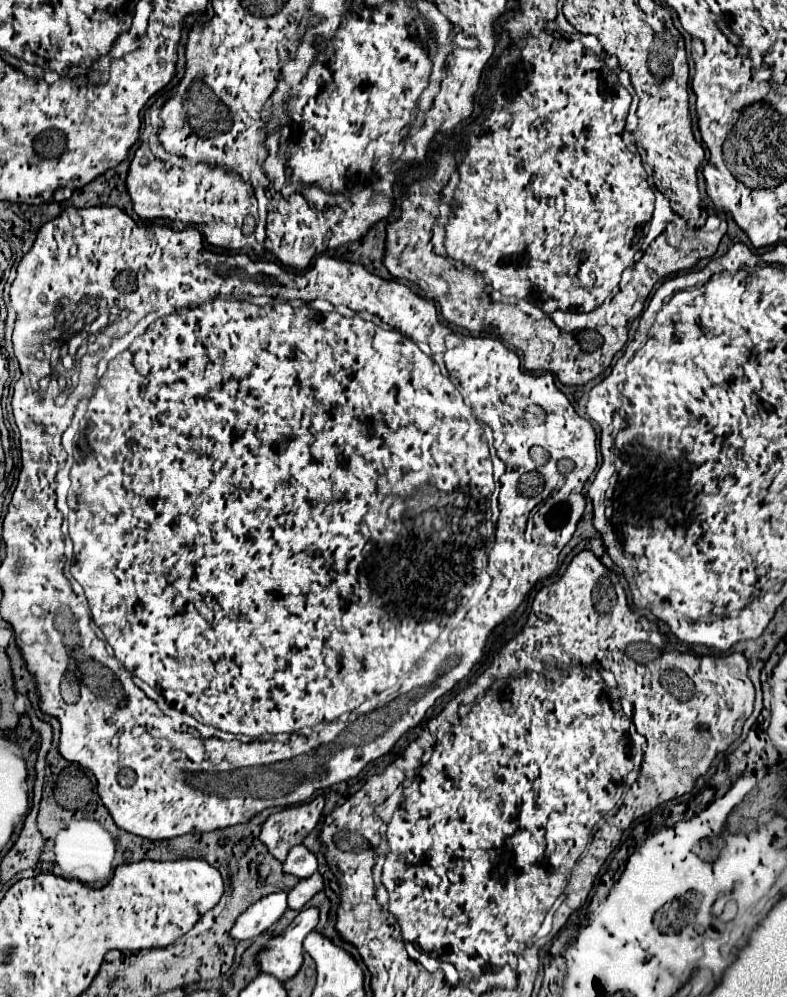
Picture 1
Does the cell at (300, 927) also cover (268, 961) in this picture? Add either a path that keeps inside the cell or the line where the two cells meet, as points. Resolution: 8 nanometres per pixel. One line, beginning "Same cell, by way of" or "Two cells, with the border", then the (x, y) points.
Same cell, by way of (283, 944)

